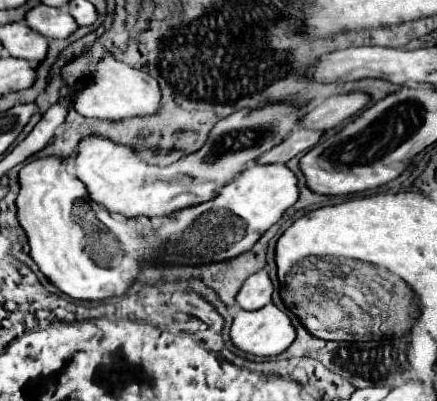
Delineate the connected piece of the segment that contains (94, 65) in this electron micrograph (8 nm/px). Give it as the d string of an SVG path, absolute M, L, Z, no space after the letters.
M95 43L89 53L75 59L73 63L63 67L63 77L67 83L71 83L77 77L91 77L93 85L85 87L79 97L73 101L73 109L77 109L81 115L101 121L123 121L131 117L149 117L157 113L161 103L161 89L157 79L153 79L149 73L139 71L135 67L129 67L121 61L117 61L105 47Z

